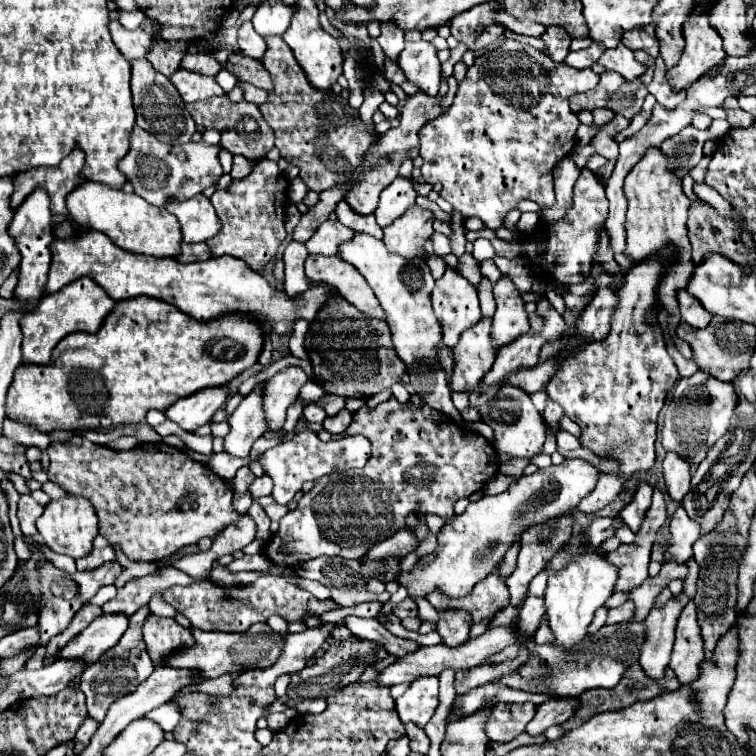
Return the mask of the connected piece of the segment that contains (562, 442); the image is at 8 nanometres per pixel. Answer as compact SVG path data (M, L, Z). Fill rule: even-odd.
M563 430L561 434L557 434L557 448L559 450L577 450L577 448L581 448L581 442Z

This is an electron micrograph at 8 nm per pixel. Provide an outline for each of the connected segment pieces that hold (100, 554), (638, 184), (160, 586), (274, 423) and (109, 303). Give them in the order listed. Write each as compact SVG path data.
M95 536L93 550L85 558L75 560L75 564L77 564L77 570L93 570L93 568L97 568L103 562L109 562L113 558L115 558L115 552L113 552L111 544L103 536Z
M649 146L643 158L633 166L633 170L625 178L625 196L629 200L627 210L627 248L625 254L635 262L659 252L667 240L673 240L679 250L675 264L665 272L665 280L659 286L659 304L671 312L671 324L675 326L681 316L673 314L677 310L677 290L685 288L685 278L693 274L693 262L689 262L689 238L687 238L687 210L691 200L683 192L683 180L669 168L669 156L659 146Z
M165 564L165 566L159 566L159 570L161 570L161 574L151 574L151 576L129 580L125 586L119 588L119 592L113 600L103 604L103 612L131 616L141 606L145 606L155 592L163 592L175 584L187 586L189 582L193 582L187 574L175 570L173 566Z
M287 366L265 382L265 412L269 418L269 430L281 430L285 410L295 402L301 386L307 380L307 374L299 366Z
M83 276L67 286L63 286L59 292L45 294L37 308L33 308L25 320L21 320L21 332L23 332L23 362L33 364L47 364L51 358L53 348L59 340L63 340L71 332L87 332L95 334L105 320L105 316L113 310L117 302L91 278Z

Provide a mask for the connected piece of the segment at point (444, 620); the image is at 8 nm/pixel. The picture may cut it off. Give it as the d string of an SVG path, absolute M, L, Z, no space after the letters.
M439 614L439 622L437 622L437 632L443 640L445 646L449 648L457 648L461 646L467 638L469 638L469 618L465 618L465 614Z

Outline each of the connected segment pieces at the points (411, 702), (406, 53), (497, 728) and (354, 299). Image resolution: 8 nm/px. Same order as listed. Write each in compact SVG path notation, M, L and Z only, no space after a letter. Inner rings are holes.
M421 676L411 682L407 692L395 700L395 710L403 724L415 722L417 726L425 726L433 712L437 710L437 684L435 676Z
M413 42L405 46L399 54L397 64L405 70L407 80L415 82L419 90L435 96L441 84L441 62L437 58L437 48L431 42Z
M531 702L501 703L493 706L485 732L491 742L509 742L517 738L527 722L530 722L536 713L536 706Z
M311 254L305 260L305 274L313 282L329 282L335 286L335 290L355 308L359 308L363 314L387 320L385 312L381 310L379 300L375 298L373 290L365 282L365 278L347 262L343 262L339 256L319 256Z

